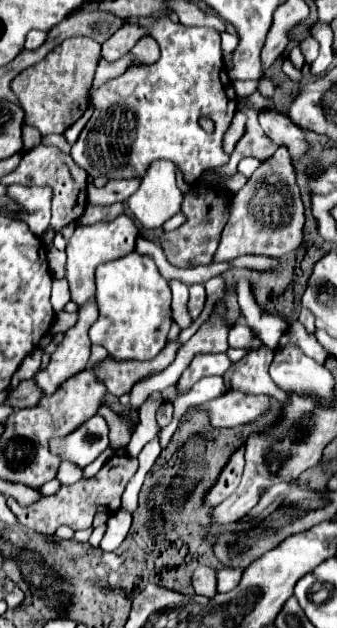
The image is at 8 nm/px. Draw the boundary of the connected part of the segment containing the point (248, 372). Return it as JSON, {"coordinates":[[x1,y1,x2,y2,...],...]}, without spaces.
{"coordinates":[[259,347,249,351,239,363,231,365,227,369,227,373,223,375,225,385,243,393,251,393,251,395,269,395,275,397,281,405,287,403,289,395,285,391,281,391,269,377,267,369,273,361,273,351,267,347]]}

